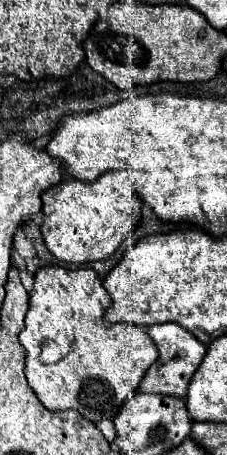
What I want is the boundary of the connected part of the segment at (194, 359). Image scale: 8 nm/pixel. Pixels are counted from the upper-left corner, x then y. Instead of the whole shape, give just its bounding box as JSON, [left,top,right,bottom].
[140,323,206,397]

